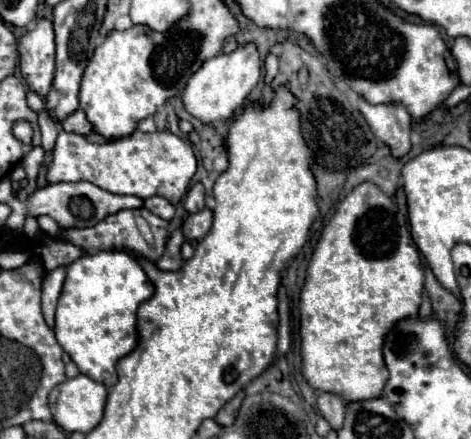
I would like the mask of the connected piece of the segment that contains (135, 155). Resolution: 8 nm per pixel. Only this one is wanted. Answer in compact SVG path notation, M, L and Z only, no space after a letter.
M61 130L51 154L47 180L49 184L87 180L113 194L133 194L143 200L149 196L163 196L171 204L177 204L185 196L195 170L197 160L191 144L165 130L151 134L135 130L131 136L109 144L91 144L81 134Z

